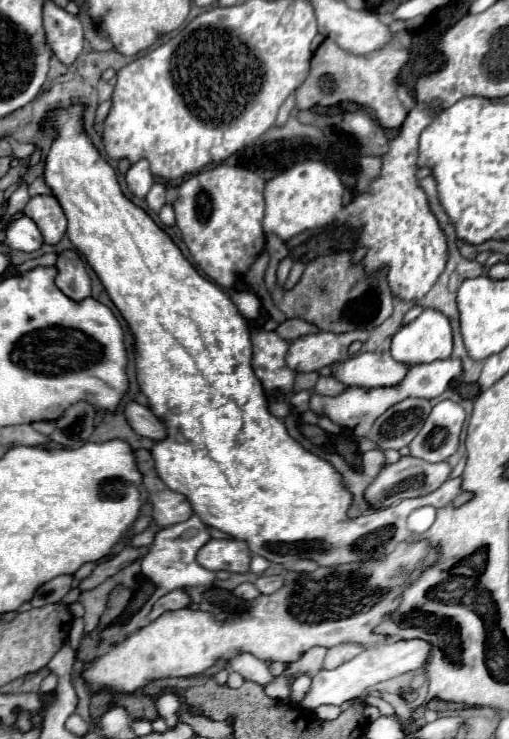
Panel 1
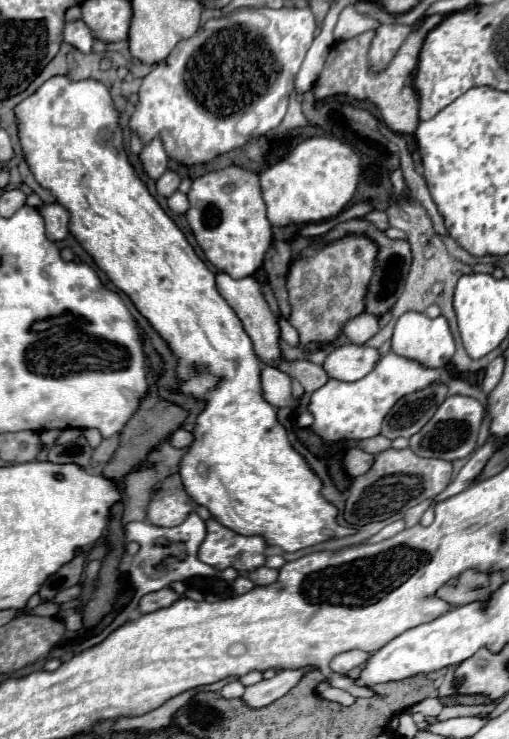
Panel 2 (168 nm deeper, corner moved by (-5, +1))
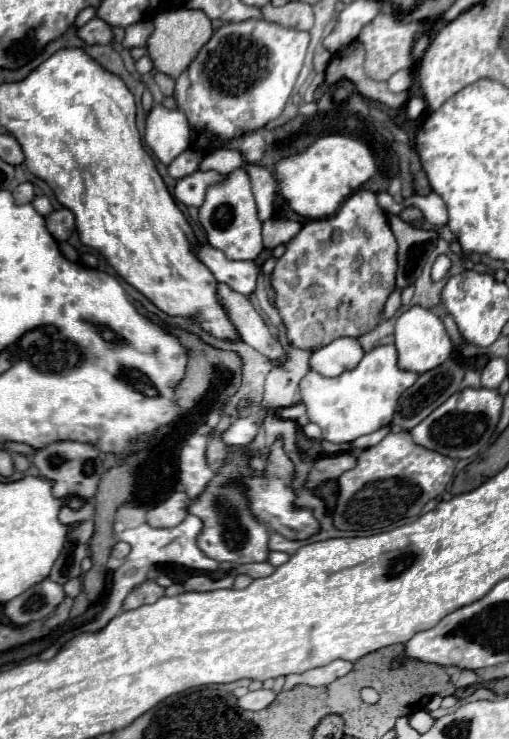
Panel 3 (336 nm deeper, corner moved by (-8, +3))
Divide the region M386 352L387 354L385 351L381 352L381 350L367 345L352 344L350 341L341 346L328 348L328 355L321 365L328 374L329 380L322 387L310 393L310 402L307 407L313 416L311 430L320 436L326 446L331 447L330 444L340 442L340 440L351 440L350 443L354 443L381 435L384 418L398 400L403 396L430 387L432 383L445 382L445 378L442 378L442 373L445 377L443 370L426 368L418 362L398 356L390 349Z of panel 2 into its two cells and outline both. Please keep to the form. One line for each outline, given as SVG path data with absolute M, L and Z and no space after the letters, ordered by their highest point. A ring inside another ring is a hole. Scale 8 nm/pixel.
M347 341L341 346L328 348L328 355L321 365L329 378L355 382L373 370L380 355L382 352L377 348Z
M390 349L386 352L382 352L376 366L361 380L344 382L329 378L326 384L310 393L307 410L313 416L311 430L320 436L326 446L331 447L330 444L340 440L351 440L350 443L354 443L381 435L384 418L398 400L430 387L432 383L445 382L445 378L442 378L442 373L445 377L443 370L426 368L418 362L398 356Z

